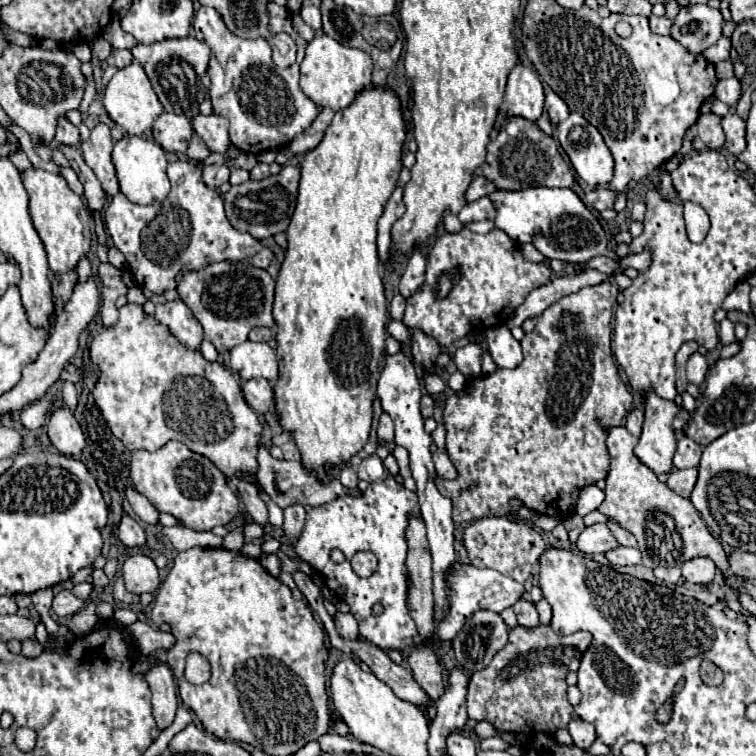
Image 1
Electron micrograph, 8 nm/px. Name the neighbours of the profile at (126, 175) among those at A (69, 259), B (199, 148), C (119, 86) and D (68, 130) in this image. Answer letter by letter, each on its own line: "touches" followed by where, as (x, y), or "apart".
A: apart
B: apart
C: touches (133, 135)
D: apart

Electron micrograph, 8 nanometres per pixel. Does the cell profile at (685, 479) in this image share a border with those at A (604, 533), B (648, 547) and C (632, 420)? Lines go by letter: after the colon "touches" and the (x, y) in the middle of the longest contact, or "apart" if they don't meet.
A: apart
B: touches (675, 492)
C: apart

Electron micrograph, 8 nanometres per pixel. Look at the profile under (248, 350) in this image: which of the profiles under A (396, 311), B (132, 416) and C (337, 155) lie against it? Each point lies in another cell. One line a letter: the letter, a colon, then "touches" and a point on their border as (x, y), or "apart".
A: apart
B: touches (234, 373)
C: touches (278, 365)

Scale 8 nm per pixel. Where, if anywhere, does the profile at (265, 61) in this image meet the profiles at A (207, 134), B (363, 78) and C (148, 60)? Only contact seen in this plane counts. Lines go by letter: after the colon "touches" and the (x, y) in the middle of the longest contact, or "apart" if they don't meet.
A: touches (228, 127)
B: touches (299, 83)
C: touches (208, 61)

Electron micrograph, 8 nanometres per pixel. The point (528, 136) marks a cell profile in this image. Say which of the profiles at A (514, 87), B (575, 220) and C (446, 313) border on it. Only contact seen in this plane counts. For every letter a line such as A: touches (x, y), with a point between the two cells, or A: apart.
A: touches (522, 117)
B: touches (532, 186)
C: apart

